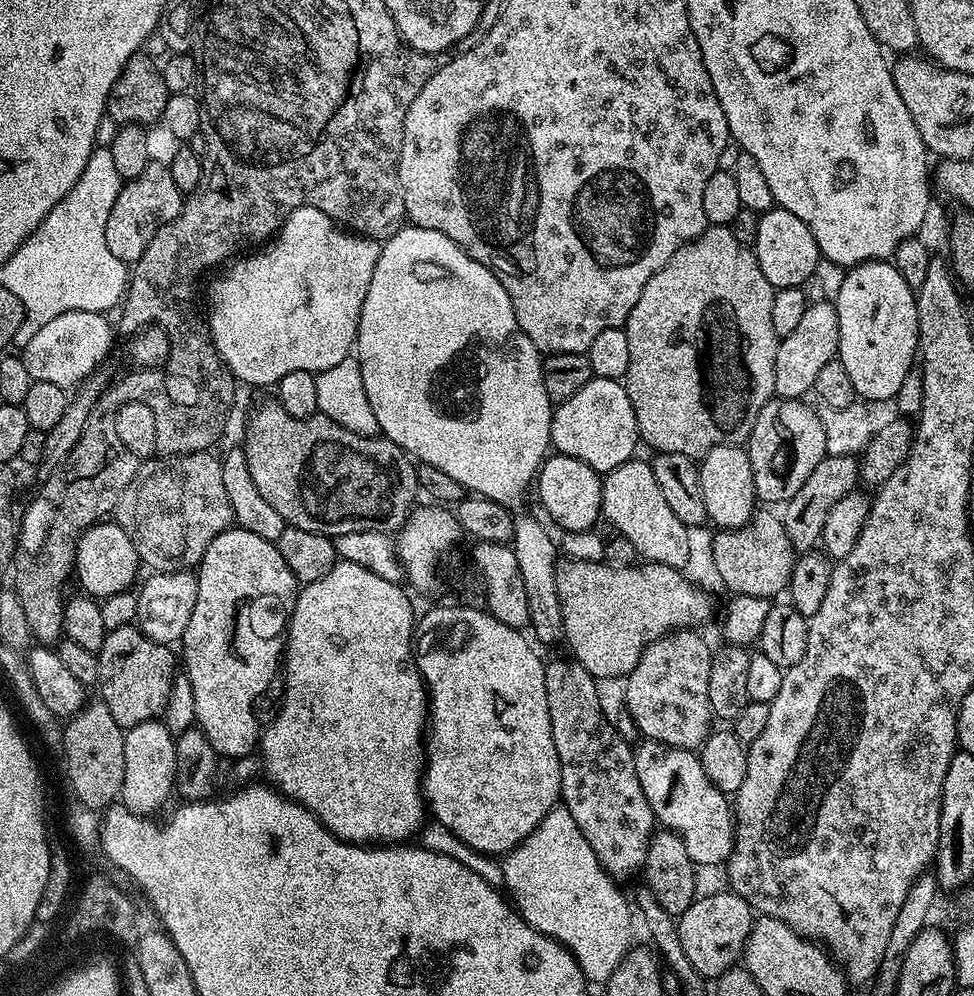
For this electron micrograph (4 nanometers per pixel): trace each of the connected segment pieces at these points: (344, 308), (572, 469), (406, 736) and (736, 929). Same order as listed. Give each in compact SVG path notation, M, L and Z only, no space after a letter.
M299 208L286 217L284 224L271 243L237 259L233 263L237 263L233 268L225 267L223 269L224 276L218 277L212 284L212 309L209 310L208 316L206 315L206 327L212 337L212 345L218 350L220 357L224 359L224 364L232 371L233 377L241 385L268 384L268 386L274 386L285 374L291 374L294 370L306 370L315 374L322 370L330 370L330 366L342 362L342 358L349 356L356 342L362 302L366 302L366 290L370 290L370 278L374 278L374 266L378 266L381 247L381 241L345 230L335 220L322 214L322 210Z
M552 454L541 464L539 473L534 481L534 488L540 491L540 504L544 512L564 532L577 532L587 528L595 529L596 519L602 516L601 473L595 472L586 462L578 462L578 458L570 458Z
M340 560L330 570L330 574L318 578L318 582L310 582L303 585L297 591L296 605L292 611L292 617L288 620L288 630L286 633L286 643L284 646L284 654L282 657L282 680L284 676L284 701L280 704L280 713L272 720L272 725L263 729L262 735L258 741L258 756L264 759L264 772L267 783L275 788L281 796L291 798L303 808L309 808L322 823L329 828L339 840L345 840L348 844L363 844L365 846L387 846L389 844L403 844L411 841L419 833L420 829L426 823L426 801L424 798L424 789L422 787L422 773L424 770L424 762L426 759L426 725L428 724L428 692L424 686L424 680L420 677L419 670L416 669L414 659L414 616L412 620L412 600L403 592L403 587L394 582L386 582L386 578L378 578L378 574L370 574L370 570L366 570L366 566L358 566L349 560Z
M723 891L701 895L678 918L677 930L682 950L686 950L686 958L690 958L694 970L705 978L718 978L741 963L754 923L752 907L736 892Z

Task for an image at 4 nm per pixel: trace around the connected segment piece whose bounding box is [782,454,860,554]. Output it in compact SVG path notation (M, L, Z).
M825 454L822 462L814 466L810 478L802 482L802 490L794 494L783 505L782 519L786 526L786 538L790 538L792 551L797 554L813 551L820 544L822 526L830 514L830 506L838 502L847 492L853 491L860 480L860 462L854 456L829 456Z

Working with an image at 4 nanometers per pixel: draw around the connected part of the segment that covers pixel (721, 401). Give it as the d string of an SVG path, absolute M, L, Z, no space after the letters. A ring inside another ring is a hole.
M709 226L696 240L683 244L681 248L642 286L642 294L638 294L638 302L634 302L634 310L630 310L623 330L626 343L630 346L630 366L623 378L624 389L630 398L630 406L634 406L634 418L638 422L640 440L648 443L656 452L673 452L686 454L693 458L703 458L714 446L723 444L743 445L752 432L754 422L769 400L776 396L774 386L774 362L778 358L778 346L781 337L774 334L773 307L776 289L762 274L762 266L758 266L755 251L749 245L738 242L734 238L731 227Z

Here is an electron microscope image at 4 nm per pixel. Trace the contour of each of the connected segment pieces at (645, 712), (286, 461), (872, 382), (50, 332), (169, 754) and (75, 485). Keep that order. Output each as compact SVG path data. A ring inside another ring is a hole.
M691 627L677 628L674 632L667 632L662 638L658 638L654 641L649 648L647 648L642 654L642 658L638 658L638 666L634 666L634 670L629 672L624 684L624 704L628 707L628 716L636 723L636 728L641 732L641 737L657 740L660 744L666 746L674 746L675 748L687 748L689 750L699 749L700 745L708 739L710 735L710 729L714 724L714 717L712 715L712 707L710 706L710 662L712 661L713 649L709 647L705 637Z
M278 403L264 404L249 418L242 447L254 486L258 486L262 498L282 514L285 525L294 528L321 532L333 538L358 530L395 534L407 522L417 503L418 485L413 461L394 442L385 440L380 434L359 436L319 414L294 418Z
M867 260L865 264L856 264L845 271L842 290L838 290L834 303L838 310L838 359L850 373L850 382L854 382L857 397L864 402L891 401L902 388L902 382L918 356L920 331L916 292L906 278L898 274L895 264L888 260Z
M74 310L58 314L58 318L50 318L50 322L46 322L30 342L22 345L22 359L32 379L54 382L54 386L62 386L66 390L83 385L112 348L112 328L108 319L107 315L86 310Z
M163 719L147 720L124 733L126 778L122 778L120 800L137 814L156 814L174 796L176 786L176 737Z
M166 363L158 368L133 369L117 377L113 384L101 391L88 412L86 426L82 437L74 450L66 459L49 473L40 494L21 513L11 562L14 574L13 590L22 604L24 614L30 626L32 636L37 643L44 646L55 645L55 641L63 635L64 600L60 586L64 585L68 576L75 569L77 542L81 534L90 525L105 519L116 508L118 498L132 480L140 465L134 455L116 433L118 412L126 404L137 402L140 396L120 396L124 392L124 384L155 384L155 379L163 383L167 375Z

